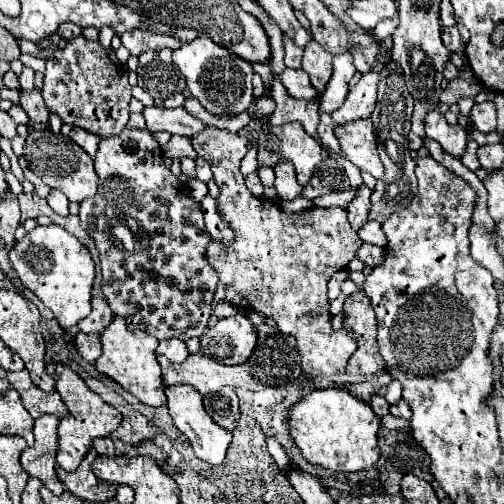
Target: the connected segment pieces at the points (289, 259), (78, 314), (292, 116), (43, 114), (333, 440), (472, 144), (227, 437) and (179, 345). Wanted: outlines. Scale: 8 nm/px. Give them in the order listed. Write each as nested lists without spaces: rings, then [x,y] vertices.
[[[207,125],[201,133],[197,133],[193,139],[193,149],[199,157],[203,157],[213,171],[213,179],[219,185],[221,193],[217,197],[219,215],[223,221],[229,223],[233,231],[233,243],[225,245],[219,241],[211,241],[207,245],[207,261],[217,271],[219,283],[215,291],[213,309],[217,303],[231,303],[239,309],[251,309],[265,317],[275,319],[277,327],[293,335],[297,339],[297,347],[301,353],[301,365],[303,371],[309,375],[337,375],[345,373],[345,365],[351,359],[351,355],[357,351],[357,341],[351,331],[339,329],[335,331],[331,327],[331,313],[329,313],[329,299],[327,299],[327,283],[335,271],[341,271],[349,265],[349,261],[355,257],[357,249],[361,247],[361,239],[351,229],[347,221],[347,211],[341,207],[313,207],[301,213],[285,213],[277,203],[255,197],[243,181],[243,175],[239,171],[239,163],[243,155],[247,153],[247,137],[223,129],[215,129]]]
[[[37,225],[9,251],[9,259],[29,291],[33,291],[45,307],[49,307],[63,329],[77,325],[91,313],[91,289],[95,281],[95,263],[87,247],[63,227]]]
[[[275,79],[273,83],[273,89],[271,89],[271,95],[277,103],[277,109],[275,113],[265,119],[263,123],[267,127],[275,127],[275,125],[285,125],[285,123],[301,123],[303,129],[307,131],[307,135],[315,137],[317,133],[317,125],[319,125],[319,101],[303,101],[303,99],[295,99],[295,97],[289,97],[285,93],[285,87],[279,83],[279,79]]]
[[[41,89],[33,91],[23,91],[19,105],[25,109],[31,121],[35,123],[47,123],[49,121],[49,109],[45,109],[45,101],[41,97]]]
[[[317,389],[305,395],[301,401],[289,407],[289,433],[295,441],[295,445],[301,449],[303,457],[311,465],[321,465],[329,471],[365,471],[371,469],[379,459],[379,447],[377,447],[377,433],[379,433],[379,417],[371,411],[371,405],[365,401],[357,401],[351,393],[345,389]]]
[[[467,133],[467,147],[465,147],[465,153],[461,155],[461,163],[463,163],[465,167],[469,167],[471,171],[477,171],[477,169],[481,167],[481,165],[479,165],[479,159],[477,159],[477,149],[479,149],[477,141],[473,139],[471,133]]]
[[[171,385],[165,389],[165,395],[167,395],[167,407],[169,407],[169,413],[173,417],[173,423],[183,435],[187,435],[187,439],[191,441],[191,445],[195,449],[195,455],[199,459],[207,461],[209,465],[221,465],[225,459],[225,451],[231,443],[231,433],[227,429],[219,427],[207,415],[207,411],[203,407],[201,393],[193,385]]]
[[[173,339],[173,341],[161,341],[157,353],[165,355],[171,363],[183,363],[189,357],[187,345],[183,341],[177,341],[177,339]]]

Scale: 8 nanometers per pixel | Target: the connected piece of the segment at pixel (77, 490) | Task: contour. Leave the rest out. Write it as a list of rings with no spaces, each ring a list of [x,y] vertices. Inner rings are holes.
[[[89,449],[89,453],[79,463],[79,467],[75,471],[71,471],[71,473],[57,467],[57,477],[65,485],[65,489],[71,491],[73,495],[85,499],[85,501],[111,499],[111,497],[115,497],[115,491],[119,487],[119,485],[111,485],[111,483],[105,483],[105,481],[95,477],[95,473],[89,467],[95,461],[95,457],[97,457],[97,451]]]

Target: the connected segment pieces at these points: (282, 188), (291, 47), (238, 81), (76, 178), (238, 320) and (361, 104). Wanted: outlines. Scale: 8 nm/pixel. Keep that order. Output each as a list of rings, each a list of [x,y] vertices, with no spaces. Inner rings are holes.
[[[279,161],[273,169],[275,169],[275,189],[277,189],[279,199],[291,201],[291,199],[299,197],[303,187],[297,183],[293,165],[289,161]]]
[[[287,35],[283,37],[283,45],[285,45],[285,65],[291,69],[301,69],[301,57],[303,57],[303,49],[297,47],[293,43],[293,39],[289,39]]]
[[[197,37],[195,41],[181,43],[177,51],[173,51],[173,61],[179,67],[179,71],[187,79],[187,87],[191,95],[209,111],[215,115],[237,115],[249,109],[253,103],[253,67],[247,61],[241,61],[235,53],[229,53],[229,49],[217,45],[209,37]]]
[[[51,129],[45,131],[31,131],[25,139],[25,155],[27,165],[33,173],[37,173],[45,185],[59,189],[69,201],[81,203],[97,193],[97,173],[93,169],[93,159],[69,137],[61,133],[53,133]]]
[[[237,313],[219,319],[211,333],[201,337],[201,353],[207,353],[223,365],[245,363],[257,345],[257,329],[247,315]]]
[[[377,65],[377,69],[373,69],[373,73],[365,73],[361,77],[361,81],[349,91],[345,105],[341,105],[341,109],[331,113],[335,123],[349,123],[355,119],[369,119],[371,117],[375,103],[377,103],[379,71],[381,71],[381,65]]]

